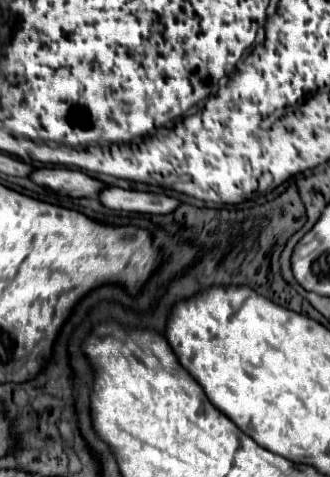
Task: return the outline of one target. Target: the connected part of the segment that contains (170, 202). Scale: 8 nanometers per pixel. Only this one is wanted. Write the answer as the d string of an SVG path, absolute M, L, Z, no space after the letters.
M103 188L99 190L97 200L101 202L101 206L109 210L143 212L143 214L167 214L179 206L175 198L167 198L163 194L135 192L135 190L123 190L123 188Z

